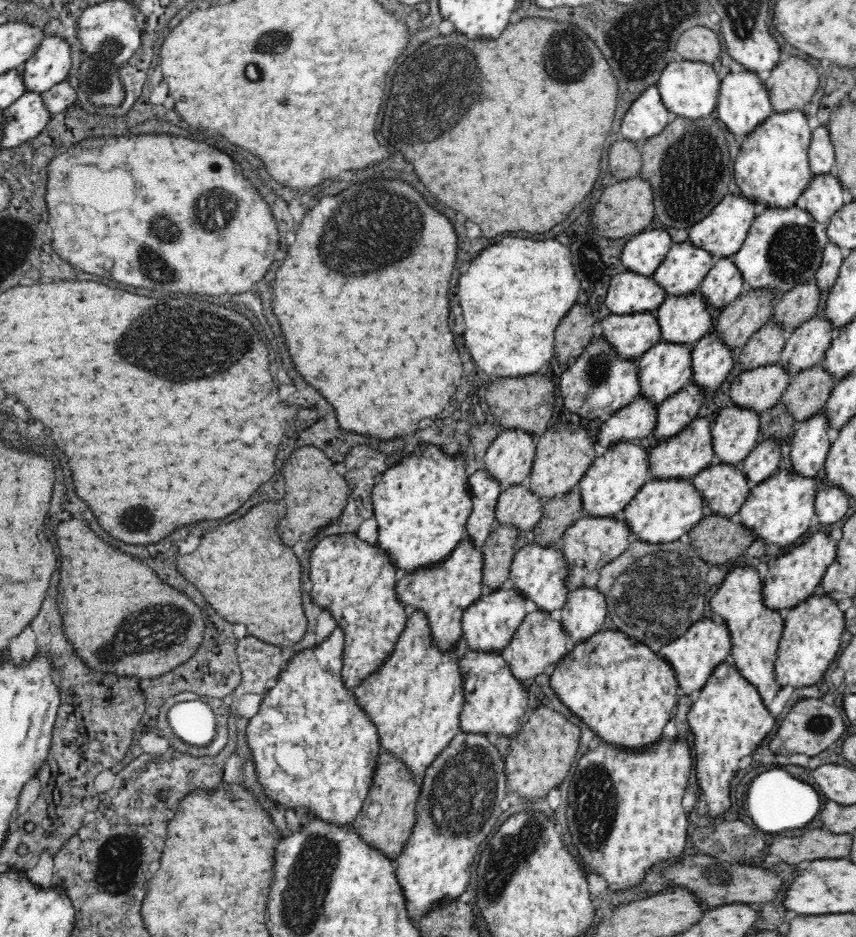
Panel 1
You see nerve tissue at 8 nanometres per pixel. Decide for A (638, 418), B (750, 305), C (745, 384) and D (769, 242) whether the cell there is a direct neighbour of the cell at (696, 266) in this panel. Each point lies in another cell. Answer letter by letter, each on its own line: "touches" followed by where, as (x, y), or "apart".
A: apart
B: apart
C: apart
D: apart

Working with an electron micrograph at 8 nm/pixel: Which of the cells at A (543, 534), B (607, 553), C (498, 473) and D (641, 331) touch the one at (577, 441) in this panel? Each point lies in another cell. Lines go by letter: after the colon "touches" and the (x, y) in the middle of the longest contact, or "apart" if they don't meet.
A: touches (560, 494)
B: apart
C: touches (533, 457)
D: apart

